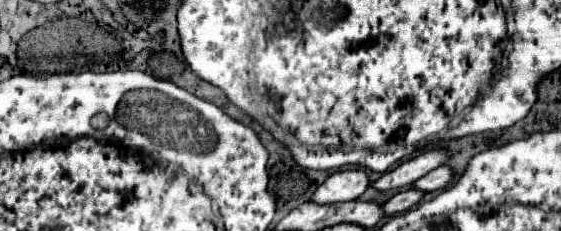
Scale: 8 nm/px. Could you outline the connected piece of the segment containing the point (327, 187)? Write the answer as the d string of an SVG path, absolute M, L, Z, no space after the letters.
M338 171L330 175L312 195L312 203L342 203L358 199L368 187L368 177L364 171Z

